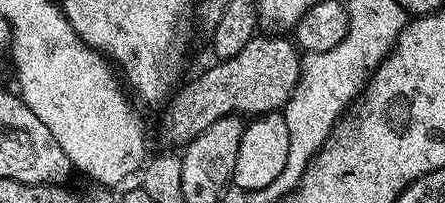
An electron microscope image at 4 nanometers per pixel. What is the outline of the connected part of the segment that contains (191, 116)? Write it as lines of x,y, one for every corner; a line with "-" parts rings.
256,36
248,40
237,56
215,61
215,66
208,67
191,82
183,81
171,93
161,107
162,123
158,126
163,140
170,145
167,147
185,148
192,140
196,140
196,136
200,136
200,132
204,132
204,128
216,124
216,120
229,114
270,116
273,110
278,112
283,109
297,88
302,64
300,50
289,37
266,37
270,38

